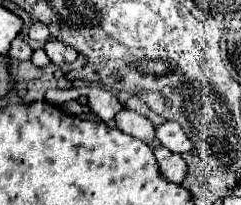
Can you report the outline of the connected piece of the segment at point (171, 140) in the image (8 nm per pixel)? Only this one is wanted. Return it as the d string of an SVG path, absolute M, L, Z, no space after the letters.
M164 122L162 126L158 126L156 136L162 146L166 146L176 154L186 154L192 150L192 142L186 138L184 130L176 122Z

